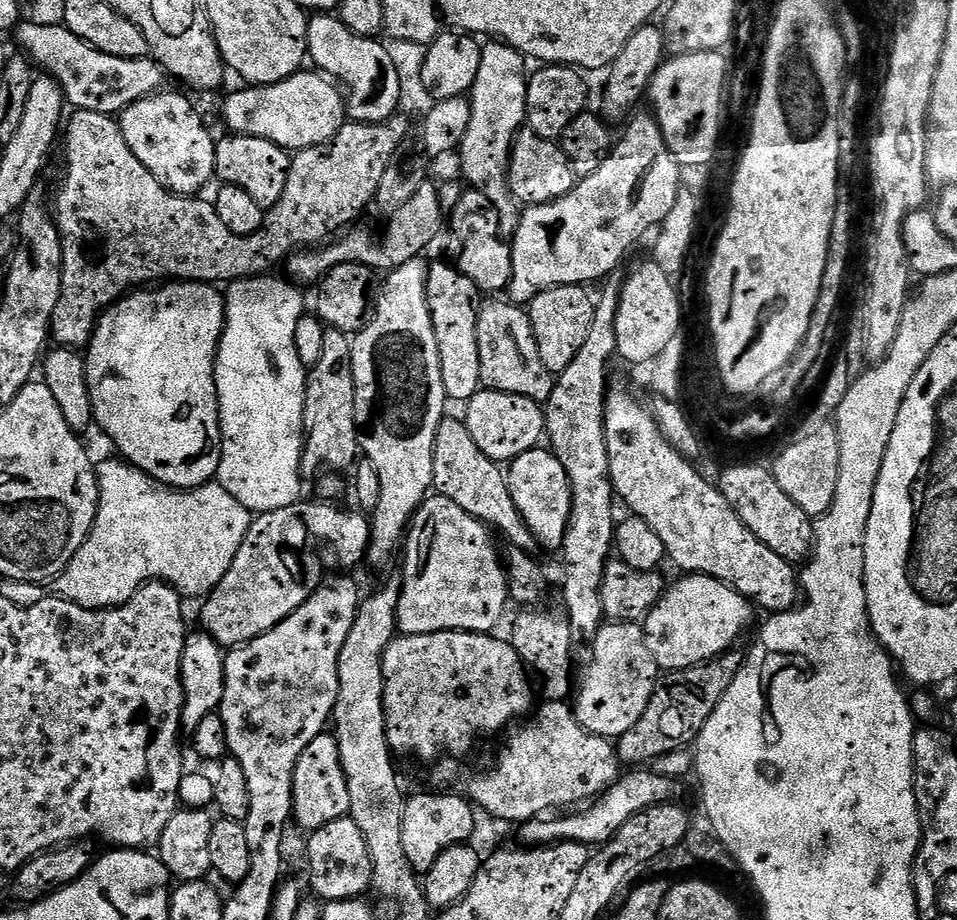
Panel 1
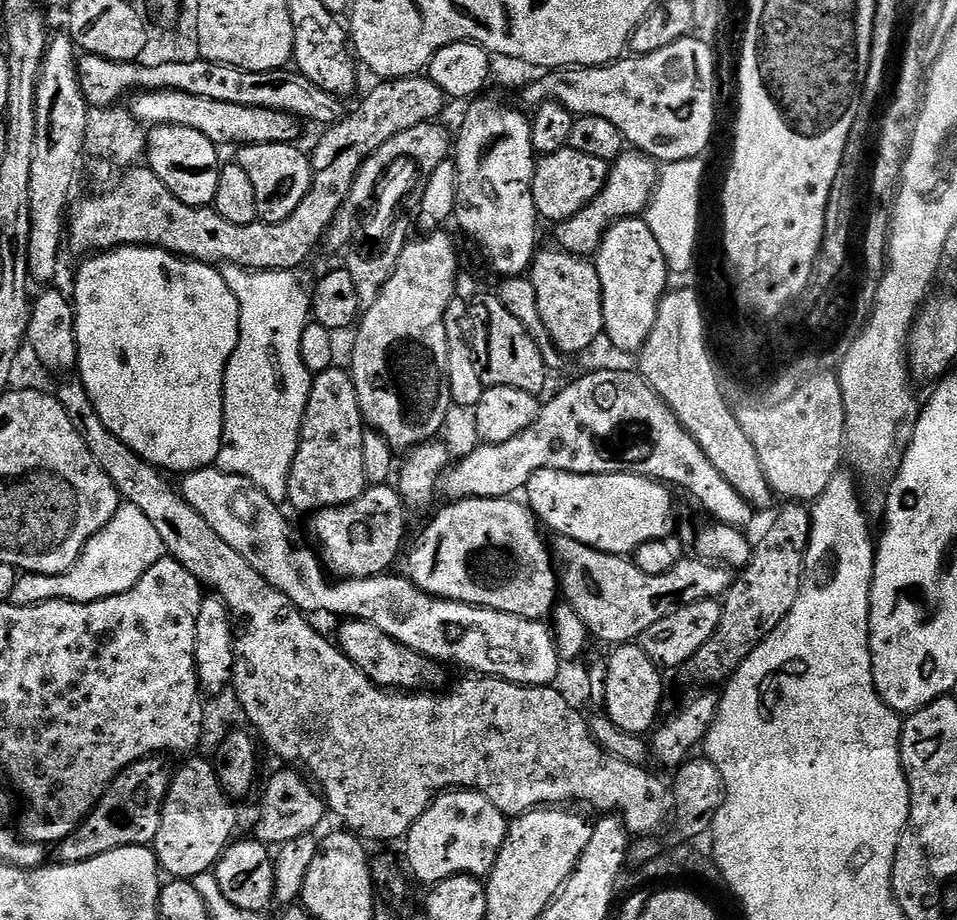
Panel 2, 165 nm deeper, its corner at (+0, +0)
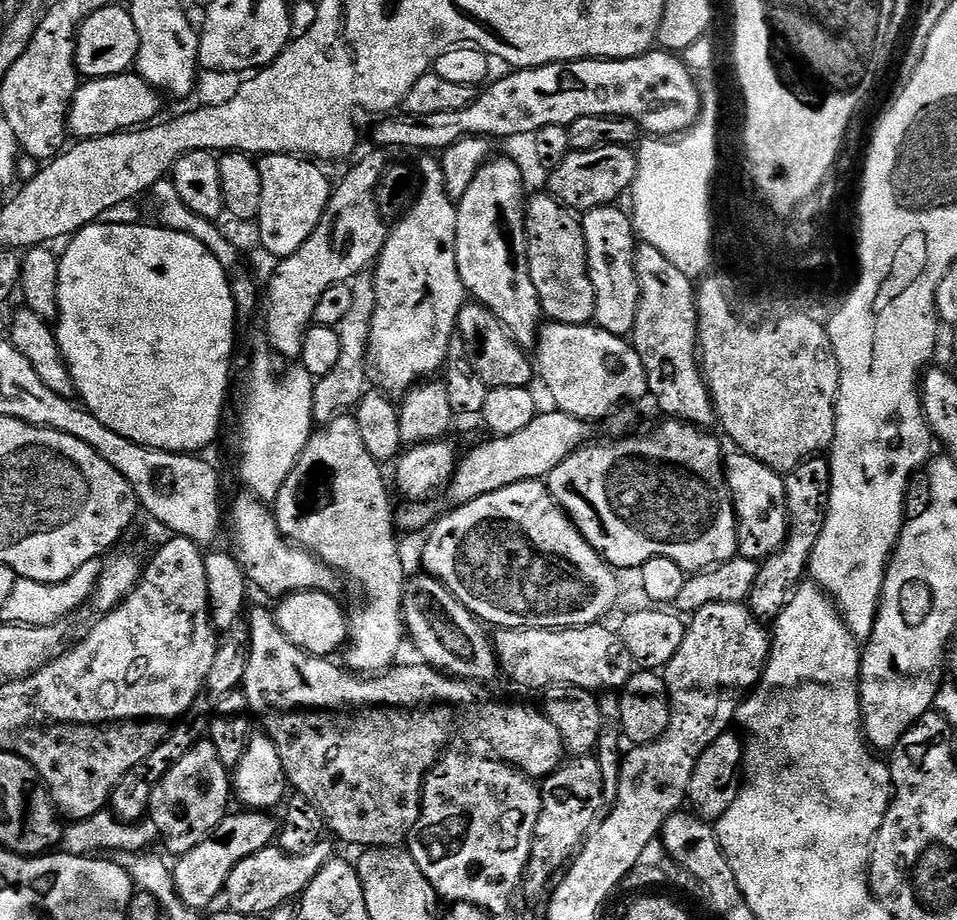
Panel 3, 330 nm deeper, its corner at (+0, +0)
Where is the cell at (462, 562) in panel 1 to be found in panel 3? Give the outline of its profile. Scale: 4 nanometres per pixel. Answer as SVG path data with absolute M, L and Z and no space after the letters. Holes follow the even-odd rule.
M523 480L514 486L506 486L502 490L494 490L494 494L482 494L482 498L474 498L468 504L461 504L451 509L439 517L431 525L427 533L428 541L424 544L424 568L427 575L433 576L435 580L441 580L462 602L462 606L468 609L478 617L485 625L501 628L585 628L591 624L599 624L605 618L604 615L616 604L616 599L620 596L620 580L617 569L613 568L608 561L604 560L586 542L586 538L576 528L576 523L570 519L557 504L555 498L548 492L548 485L544 480Z

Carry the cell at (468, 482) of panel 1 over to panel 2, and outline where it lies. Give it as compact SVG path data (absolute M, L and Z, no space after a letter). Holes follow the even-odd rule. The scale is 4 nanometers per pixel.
M556 536L553 541L550 551L563 599L588 628L589 637L596 639L597 636L611 646L639 641L640 635L650 630L654 622L674 614L674 610L682 606L720 600L734 579L733 569L699 558L685 558L676 563L674 570L651 576L638 570L635 559L628 556L615 556L565 536Z

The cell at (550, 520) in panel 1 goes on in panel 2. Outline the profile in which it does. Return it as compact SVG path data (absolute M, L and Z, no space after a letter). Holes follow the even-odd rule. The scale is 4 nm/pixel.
M538 470L528 479L526 503L536 515L537 521L549 533L574 538L591 548L609 552L615 556L635 553L638 546L655 540L667 540L676 528L676 508L672 505L673 489L649 476L635 476L633 472L619 472L605 476L579 476L562 470Z

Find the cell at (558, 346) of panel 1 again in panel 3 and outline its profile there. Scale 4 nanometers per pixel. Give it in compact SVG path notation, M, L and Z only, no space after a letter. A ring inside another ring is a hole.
M547 191L529 195L524 205L524 229L528 235L528 265L534 290L538 290L540 311L551 322L563 324L591 324L596 318L594 282L588 273L588 247L581 217Z

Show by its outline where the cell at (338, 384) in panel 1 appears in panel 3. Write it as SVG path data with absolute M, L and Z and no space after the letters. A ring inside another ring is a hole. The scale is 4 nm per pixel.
M343 414L334 417L328 424L317 427L313 431L312 437L306 442L306 446L294 466L294 470L290 470L286 482L282 482L282 490L278 490L278 498L274 502L274 515L278 522L278 530L285 538L291 540L294 544L300 545L307 552L314 553L322 563L339 573L345 581L353 580L356 583L357 590L364 595L360 600L360 608L356 608L353 611L351 609L348 617L349 641L346 645L346 653L348 652L348 661L346 661L346 664L351 671L357 674L379 674L393 667L398 660L396 655L400 652L400 643L406 640L406 629L404 626L404 586L406 583L404 560L400 557L400 544L396 541L398 525L394 519L394 504L392 508L392 500L388 497L388 488L384 485L384 476L380 473L380 468L382 468L381 461L370 458L370 450L366 450L366 446L362 442L362 433L358 431L358 422L356 421L355 415Z

